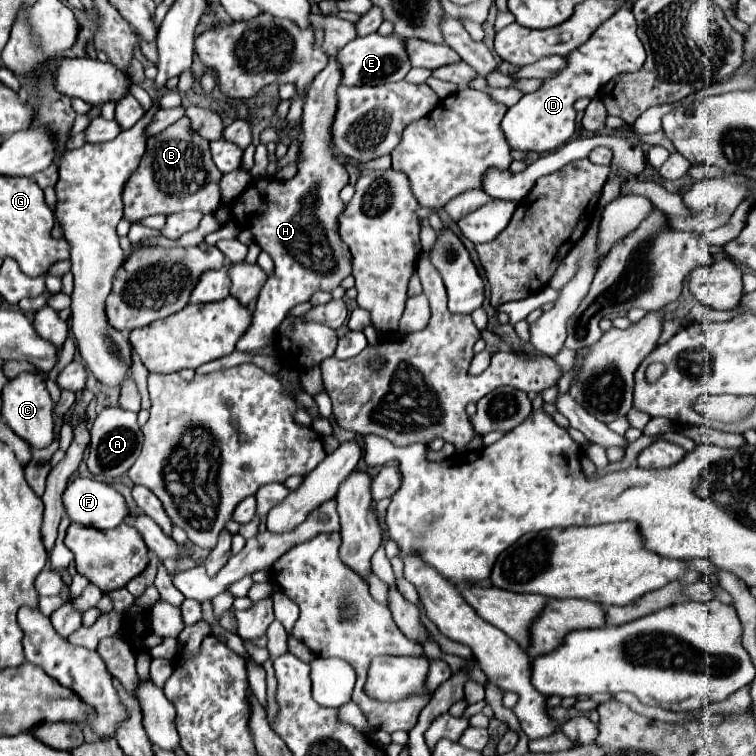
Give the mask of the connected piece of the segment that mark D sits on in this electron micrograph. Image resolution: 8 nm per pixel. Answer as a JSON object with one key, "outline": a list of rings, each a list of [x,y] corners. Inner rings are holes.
{"outline":[[[626,3],[618,7],[616,13],[606,19],[586,43],[566,55],[566,67],[556,77],[542,81],[540,89],[526,93],[516,105],[508,109],[500,123],[506,143],[518,151],[538,153],[550,153],[562,147],[576,131],[574,103],[580,97],[594,99],[606,81],[610,81],[618,73],[640,69],[644,65],[644,59],[646,53],[636,35],[636,19],[632,15],[632,7]]]}

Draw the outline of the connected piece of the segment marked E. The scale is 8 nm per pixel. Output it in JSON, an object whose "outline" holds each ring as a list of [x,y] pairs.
{"outline":[[[378,33],[356,37],[338,53],[338,63],[342,71],[342,85],[382,85],[392,81],[402,81],[410,71],[410,59],[406,57],[406,49],[402,49],[402,39],[396,35],[382,37]]]}

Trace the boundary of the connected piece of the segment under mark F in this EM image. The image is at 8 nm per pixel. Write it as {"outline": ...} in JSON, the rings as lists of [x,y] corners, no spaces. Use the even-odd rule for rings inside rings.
{"outline":[[[90,477],[72,479],[62,495],[62,503],[70,521],[96,529],[114,529],[128,515],[124,497],[108,483]]]}

